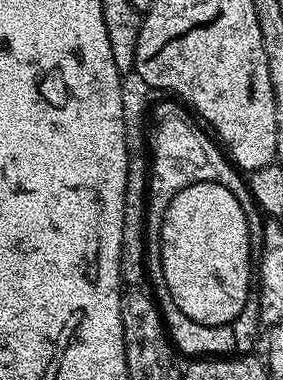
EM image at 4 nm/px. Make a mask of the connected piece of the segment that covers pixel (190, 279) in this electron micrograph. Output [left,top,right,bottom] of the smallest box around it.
[161,182,253,326]

